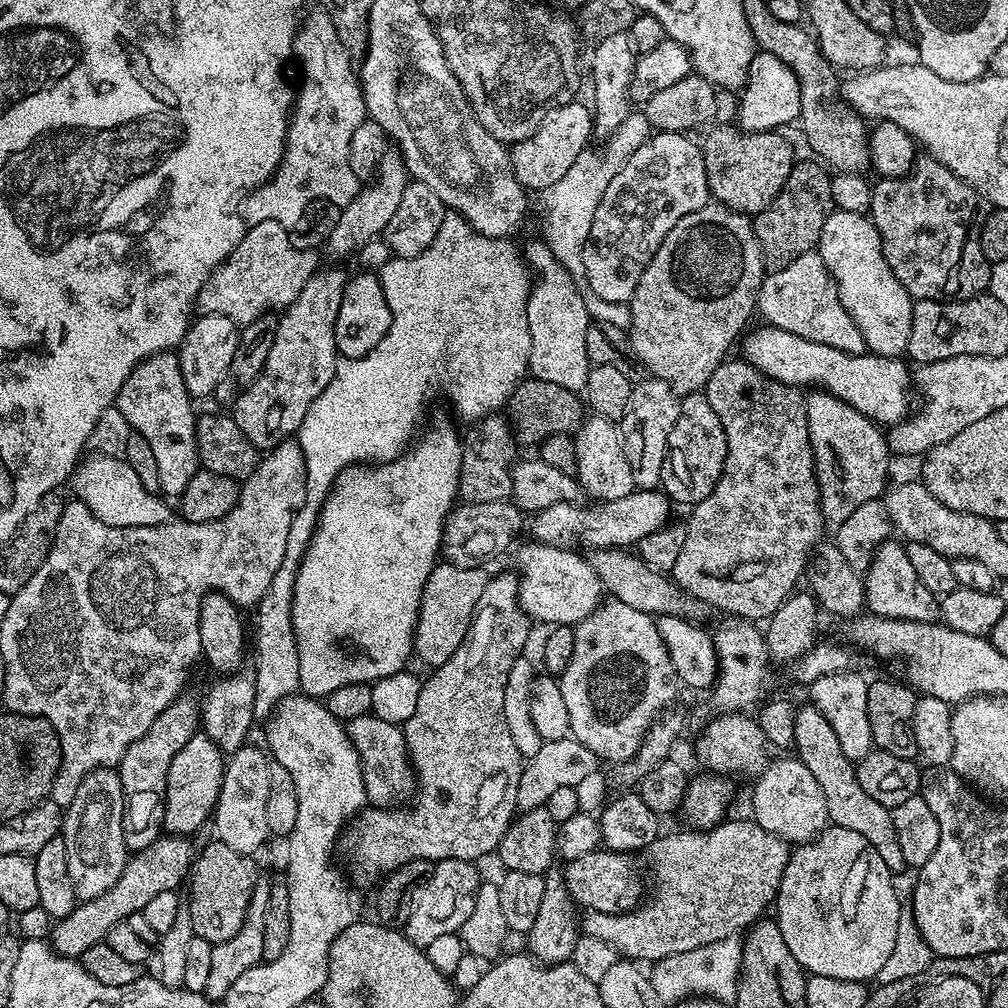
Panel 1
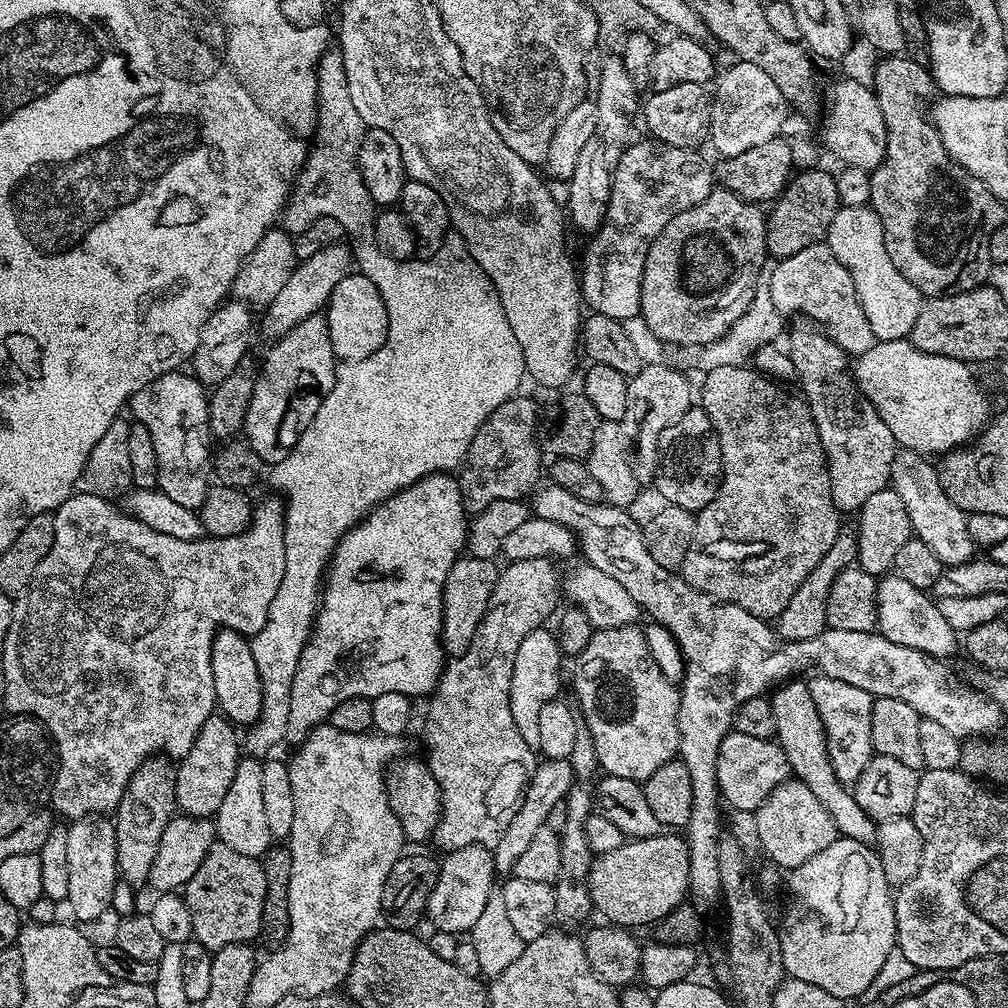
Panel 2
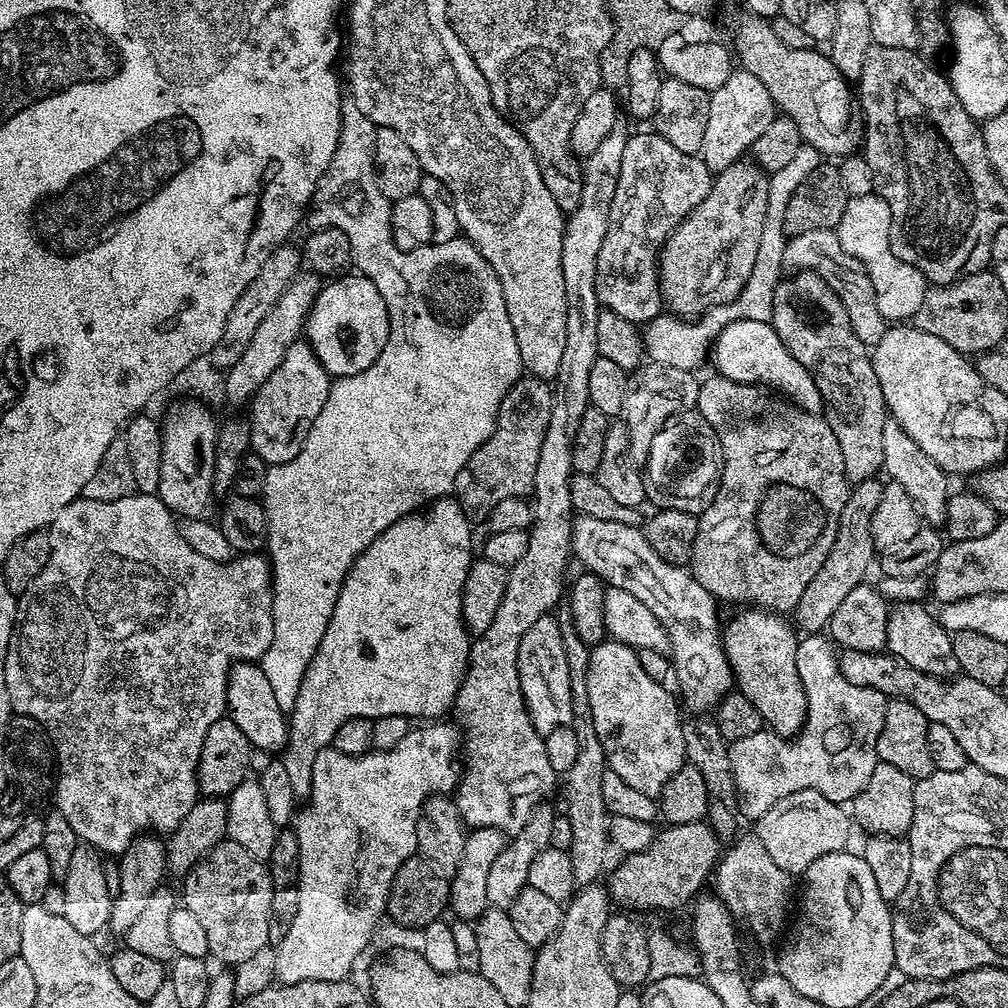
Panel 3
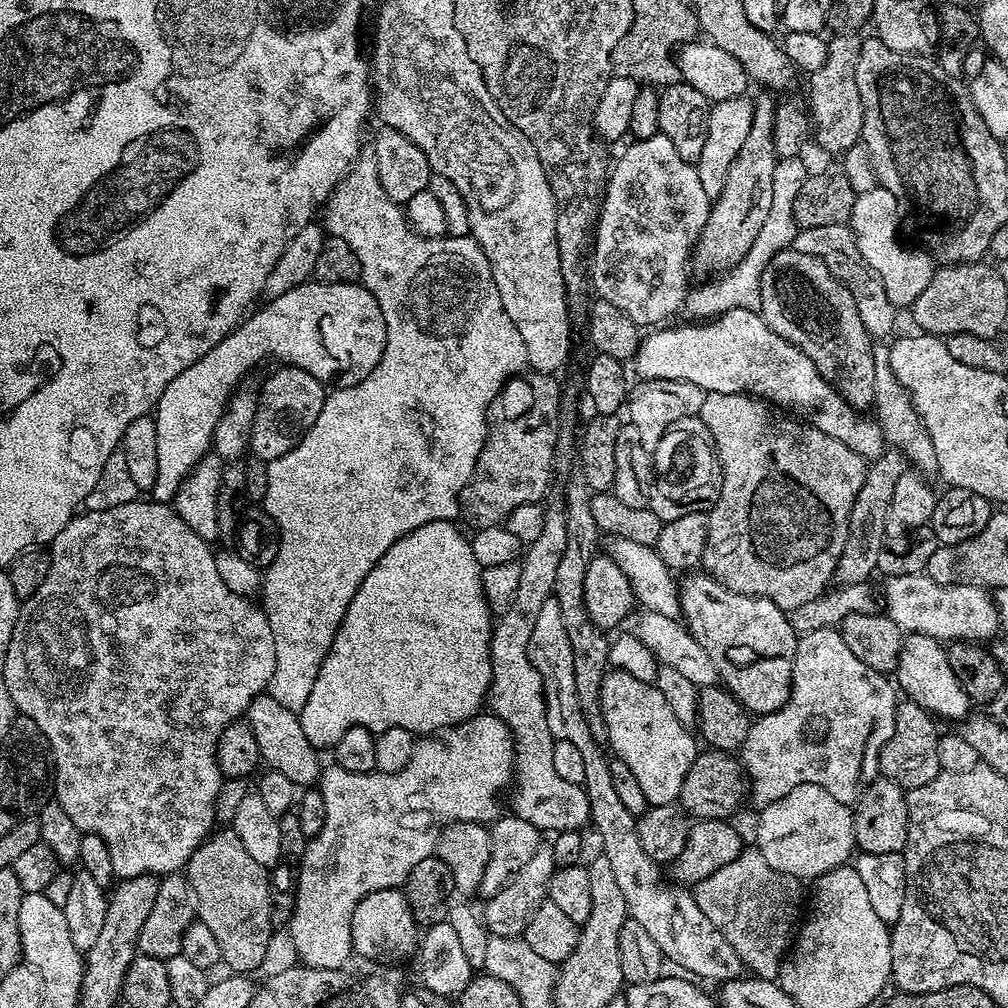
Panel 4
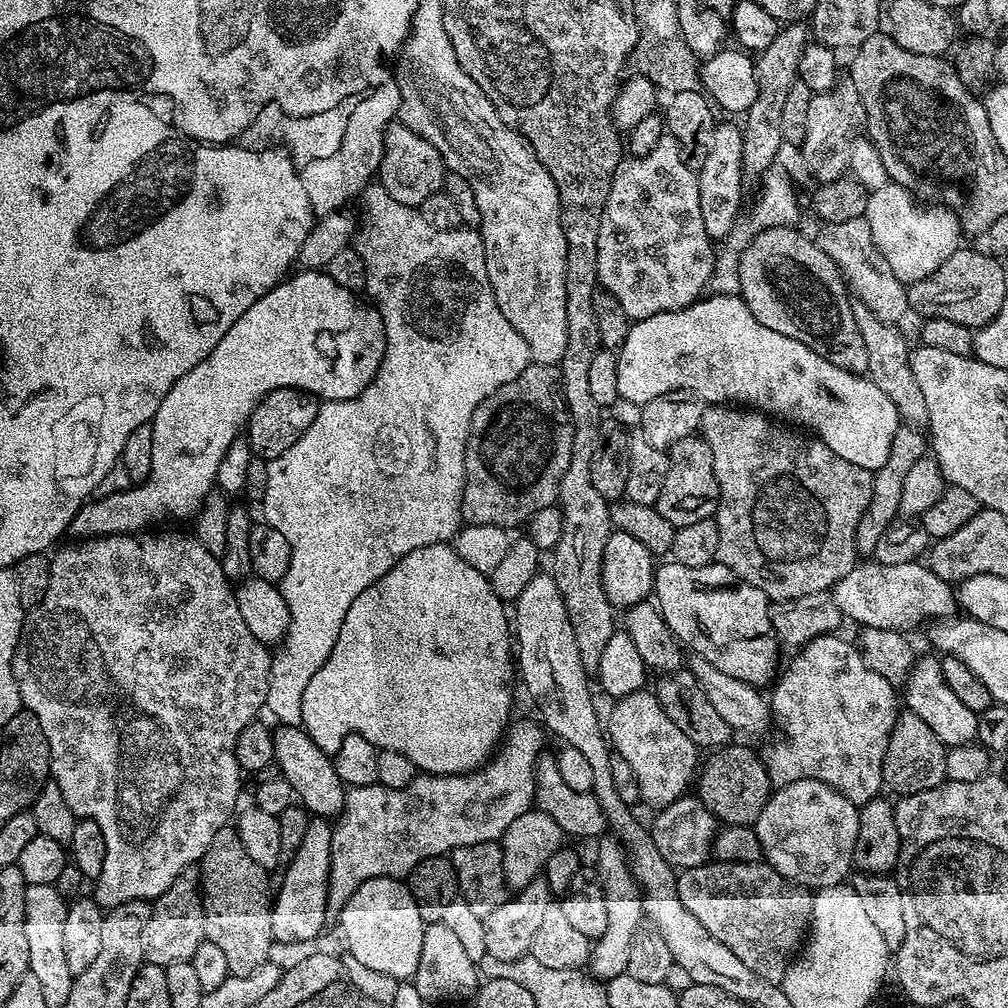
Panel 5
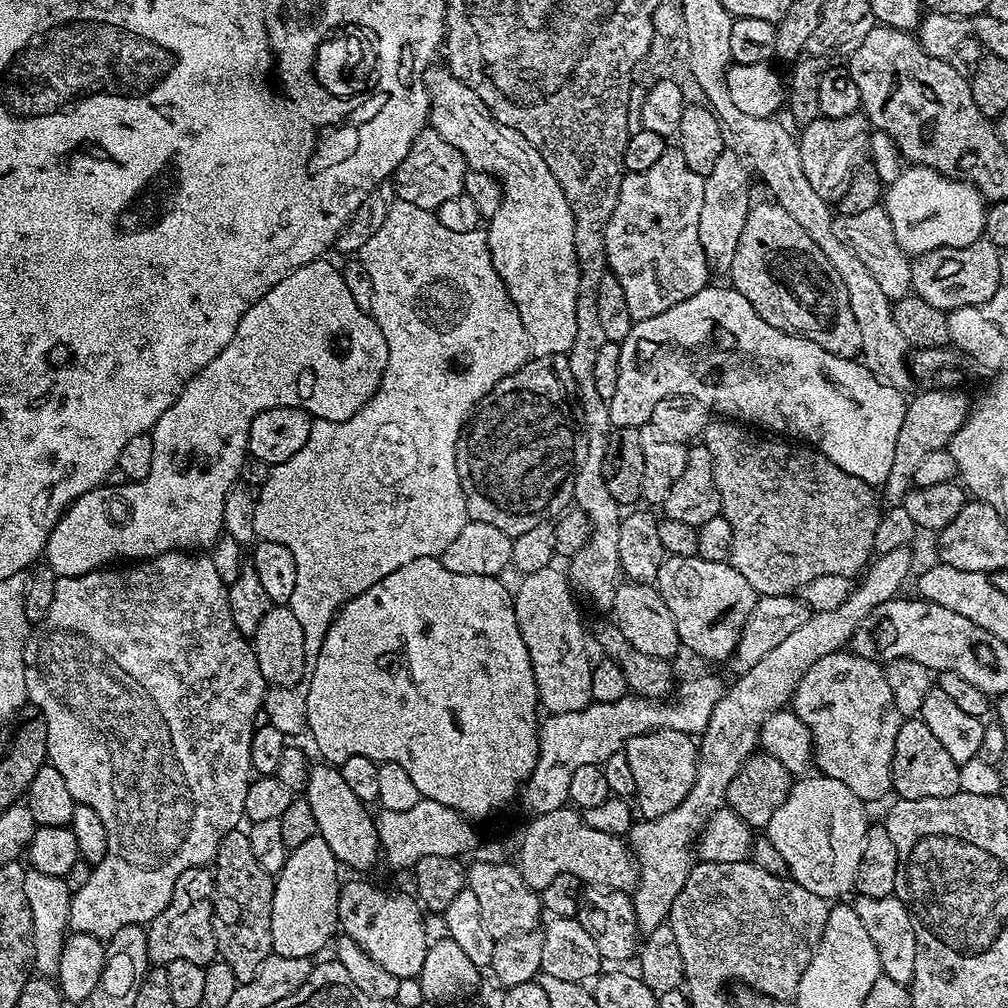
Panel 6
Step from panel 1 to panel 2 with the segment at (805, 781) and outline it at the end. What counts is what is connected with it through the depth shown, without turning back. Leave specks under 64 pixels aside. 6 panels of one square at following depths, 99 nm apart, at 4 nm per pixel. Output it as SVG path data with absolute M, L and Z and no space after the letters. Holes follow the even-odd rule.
M795 778L785 780L773 790L766 802L762 802L762 806L754 813L754 820L756 836L760 839L765 854L780 870L802 866L806 858L814 858L818 850L826 850L830 842L838 839L834 818L830 818L826 806L822 806L822 802L818 802L814 794L810 794L810 786Z

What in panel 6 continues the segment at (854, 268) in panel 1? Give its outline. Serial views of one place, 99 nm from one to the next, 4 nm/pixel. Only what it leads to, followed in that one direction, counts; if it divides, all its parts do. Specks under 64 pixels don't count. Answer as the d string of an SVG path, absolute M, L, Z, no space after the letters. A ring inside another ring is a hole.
M921 164L905 167L898 174L898 178L894 178L894 182L887 185L882 196L882 207L886 214L890 214L890 226L894 226L894 238L898 238L898 246L902 246L902 250L912 258L939 248L970 246L984 236L984 223L988 221L986 201L973 184L967 184L964 180L953 180L951 176L943 176L941 172L935 172L933 168Z

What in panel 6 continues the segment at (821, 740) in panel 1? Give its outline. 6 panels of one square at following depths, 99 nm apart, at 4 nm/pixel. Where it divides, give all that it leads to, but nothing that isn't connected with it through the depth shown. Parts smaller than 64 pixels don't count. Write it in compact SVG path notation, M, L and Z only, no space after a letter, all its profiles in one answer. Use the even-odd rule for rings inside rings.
M665 555L654 587L662 594L666 606L670 606L670 614L674 614L681 645L704 660L727 661L731 657L746 618L758 599L750 582L731 563L710 562L698 555Z

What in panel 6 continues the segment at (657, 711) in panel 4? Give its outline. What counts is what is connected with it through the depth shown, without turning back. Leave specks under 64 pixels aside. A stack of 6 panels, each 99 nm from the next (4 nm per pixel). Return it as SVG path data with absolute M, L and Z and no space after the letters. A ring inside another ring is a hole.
M665 728L647 732L630 738L622 750L634 774L634 804L643 819L653 820L662 818L662 814L670 814L670 810L677 808L682 798L690 794L690 786L694 786L696 777L698 744L689 733Z

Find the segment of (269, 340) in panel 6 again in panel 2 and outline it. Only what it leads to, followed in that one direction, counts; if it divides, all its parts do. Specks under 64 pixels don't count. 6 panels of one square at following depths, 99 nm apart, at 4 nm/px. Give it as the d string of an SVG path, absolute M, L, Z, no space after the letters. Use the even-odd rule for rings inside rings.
M349 274L334 286L334 294L330 294L326 305L326 315L332 349L340 362L370 358L370 354L380 349L388 333L388 315L382 294L378 294L378 286L374 286L370 278L359 274Z

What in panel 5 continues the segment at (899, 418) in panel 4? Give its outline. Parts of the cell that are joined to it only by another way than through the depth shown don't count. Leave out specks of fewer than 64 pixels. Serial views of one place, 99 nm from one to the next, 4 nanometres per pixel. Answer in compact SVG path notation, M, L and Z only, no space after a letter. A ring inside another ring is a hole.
M853 299L854 322L858 322L862 342L866 342L866 355L870 358L867 375L894 402L894 406L900 414L901 421L911 422L916 426L924 426L928 423L928 411L926 410L926 397L922 395L922 389L918 386L918 378L914 378L912 369L912 352L904 341L901 330L895 324L882 322L870 306L866 306L861 300Z

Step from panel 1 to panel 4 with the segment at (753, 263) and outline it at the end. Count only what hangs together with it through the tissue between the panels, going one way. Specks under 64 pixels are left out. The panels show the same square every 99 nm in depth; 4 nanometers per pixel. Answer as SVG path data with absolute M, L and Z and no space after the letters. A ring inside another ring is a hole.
M761 91L760 97L752 100L752 122L750 134L746 134L746 142L742 142L742 150L730 162L730 170L726 173L726 186L722 194L709 207L706 226L702 226L702 234L696 239L692 248L690 268L700 278L712 278L732 268L742 258L750 246L754 246L754 238L762 230L766 218L770 215L770 201L774 198L774 170L778 163L774 130L776 129L777 97L771 91Z

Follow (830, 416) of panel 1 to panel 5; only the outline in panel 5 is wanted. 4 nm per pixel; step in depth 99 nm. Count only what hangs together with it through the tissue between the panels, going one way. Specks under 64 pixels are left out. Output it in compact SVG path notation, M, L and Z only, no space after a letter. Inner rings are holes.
M768 228L748 243L740 259L739 295L762 326L798 338L842 370L867 373L870 358L854 322L853 297L844 273L813 237L803 236L798 229Z

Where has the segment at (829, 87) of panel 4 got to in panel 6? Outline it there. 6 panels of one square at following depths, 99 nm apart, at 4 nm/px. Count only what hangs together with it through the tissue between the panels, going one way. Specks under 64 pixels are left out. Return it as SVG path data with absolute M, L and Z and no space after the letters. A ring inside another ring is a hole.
M863 114L838 118L837 120L819 119L803 125L798 132L802 170L810 187L818 193L818 198L829 202L839 202L846 194L846 186L852 171L865 159L868 150L870 125Z

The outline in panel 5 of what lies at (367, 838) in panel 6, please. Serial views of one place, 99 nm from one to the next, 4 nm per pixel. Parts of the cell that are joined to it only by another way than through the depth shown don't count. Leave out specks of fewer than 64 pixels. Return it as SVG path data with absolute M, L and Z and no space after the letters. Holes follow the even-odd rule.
M300 726L277 727L275 731L273 731L272 737L274 738L275 767L277 769L280 767L279 775L286 782L290 782L293 797L295 797L313 817L335 818L339 816L340 811L344 808L346 786L338 778L338 770L334 770L331 755L322 751L322 749L308 737L308 733L304 731L303 727Z

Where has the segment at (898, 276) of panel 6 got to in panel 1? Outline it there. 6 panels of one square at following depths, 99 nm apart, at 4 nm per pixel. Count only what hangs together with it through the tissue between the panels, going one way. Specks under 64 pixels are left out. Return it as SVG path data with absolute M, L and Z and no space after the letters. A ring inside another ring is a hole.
M813 250L802 254L802 258L794 258L790 266L769 271L760 283L760 293L756 295L756 307L759 315L764 315L769 325L782 330L790 330L790 334L798 334L798 338L806 338L810 342L822 342L822 346L834 346L834 350L842 350L846 354L865 355L862 330L858 330L858 322L850 318L846 306L842 306L842 298L838 294L838 286L826 270L819 251Z

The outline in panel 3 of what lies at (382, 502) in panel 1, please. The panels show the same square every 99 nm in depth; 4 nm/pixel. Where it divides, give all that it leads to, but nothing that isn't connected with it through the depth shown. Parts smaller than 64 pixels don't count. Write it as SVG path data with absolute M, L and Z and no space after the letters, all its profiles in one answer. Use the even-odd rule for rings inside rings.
M454 498L434 500L431 504L404 516L394 526L390 526L385 532L374 540L354 562L354 566L346 574L342 590L338 594L338 602L334 606L334 614L330 618L330 626L326 626L326 634L322 634L322 642L318 642L318 650L302 678L302 686L298 690L298 702L294 702L294 710L288 716L288 746L282 753L282 762L286 766L286 775L290 778L295 794L304 794L309 791L310 777L314 758L323 748L329 747L338 734L338 726L342 722L350 722L350 718L366 718L373 721L387 716L406 716L419 719L424 722L432 722L443 712L453 711L456 695L464 681L464 675L468 673L468 660L472 656L472 641L469 628L463 618L463 587L466 586L466 578L474 561L472 554L472 531L474 525L466 518L462 506Z

